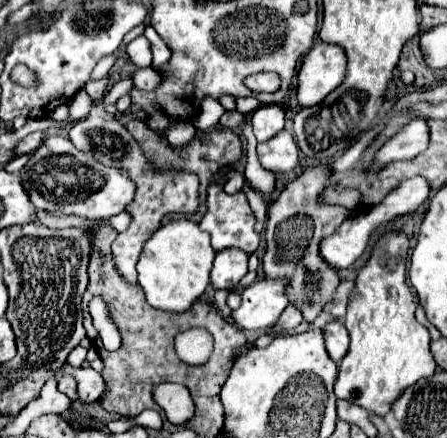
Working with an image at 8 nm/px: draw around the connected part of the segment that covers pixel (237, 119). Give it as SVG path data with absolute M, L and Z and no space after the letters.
M225 111L225 115L221 117L221 127L239 129L241 127L241 113L239 111Z

